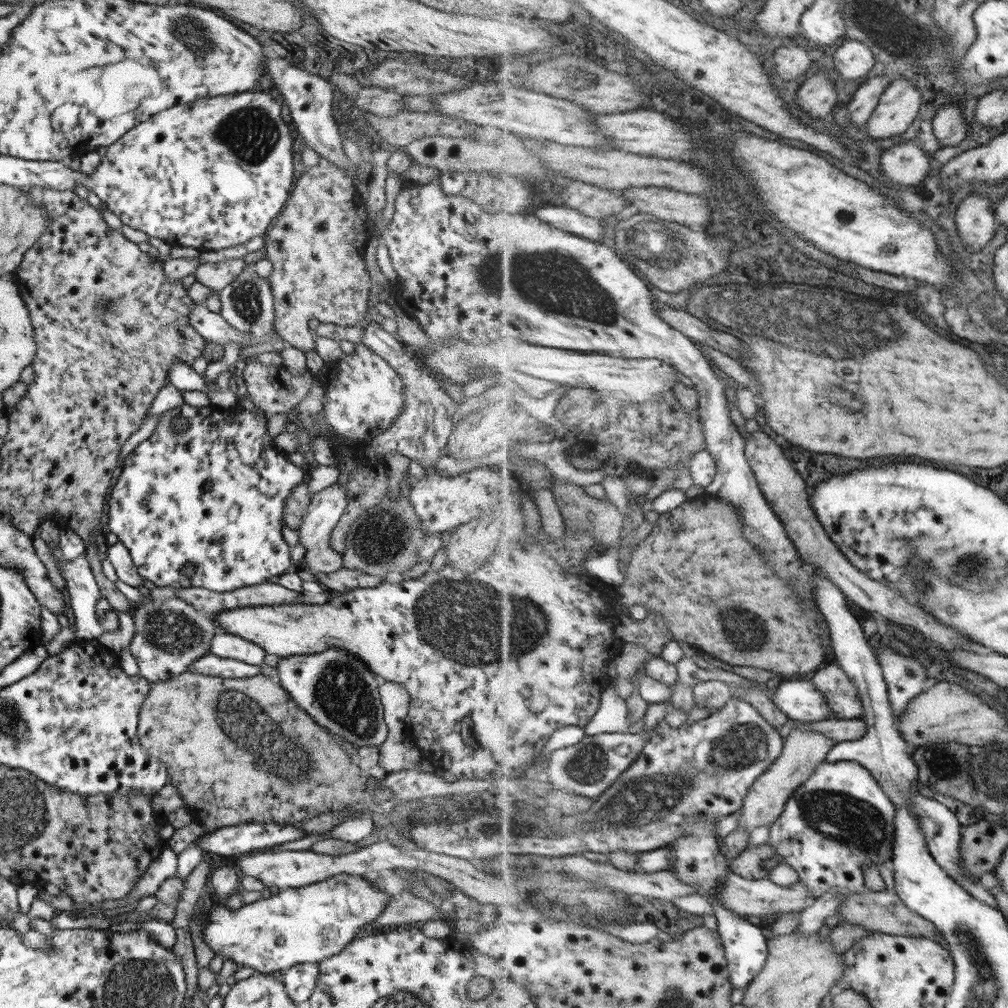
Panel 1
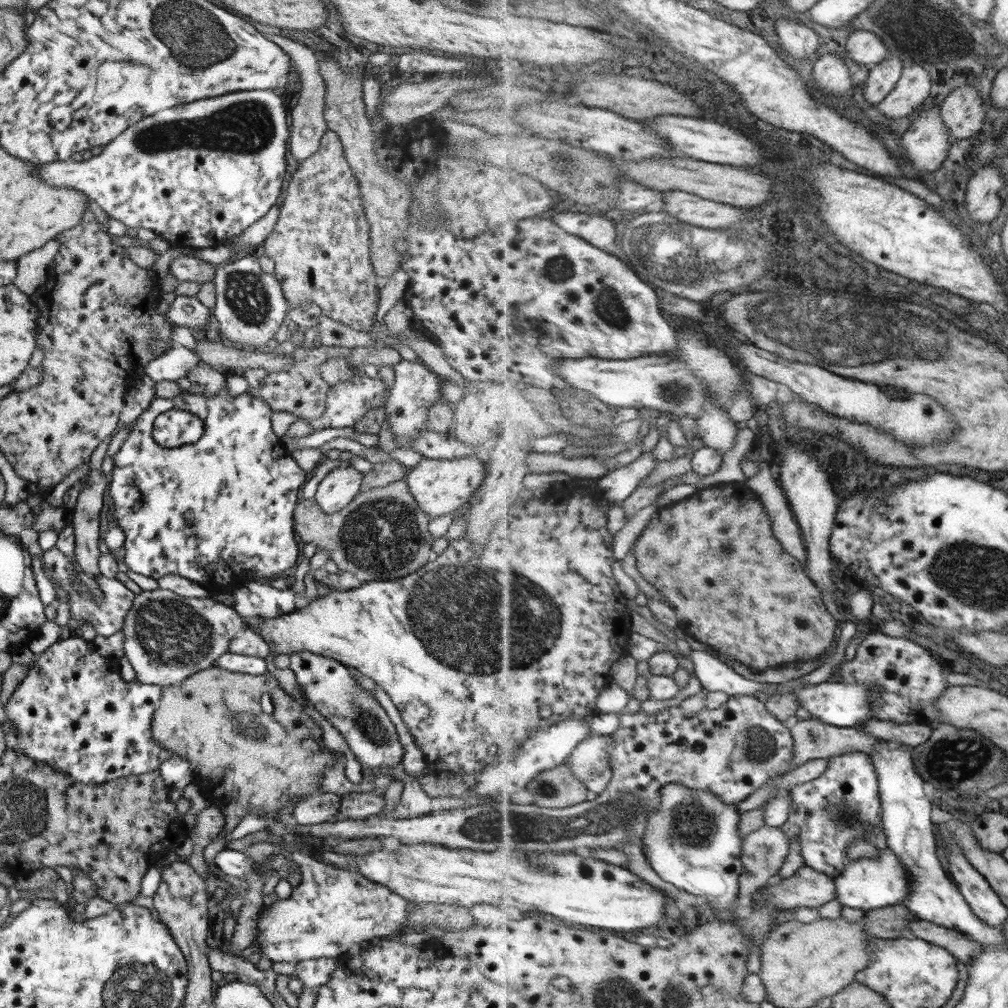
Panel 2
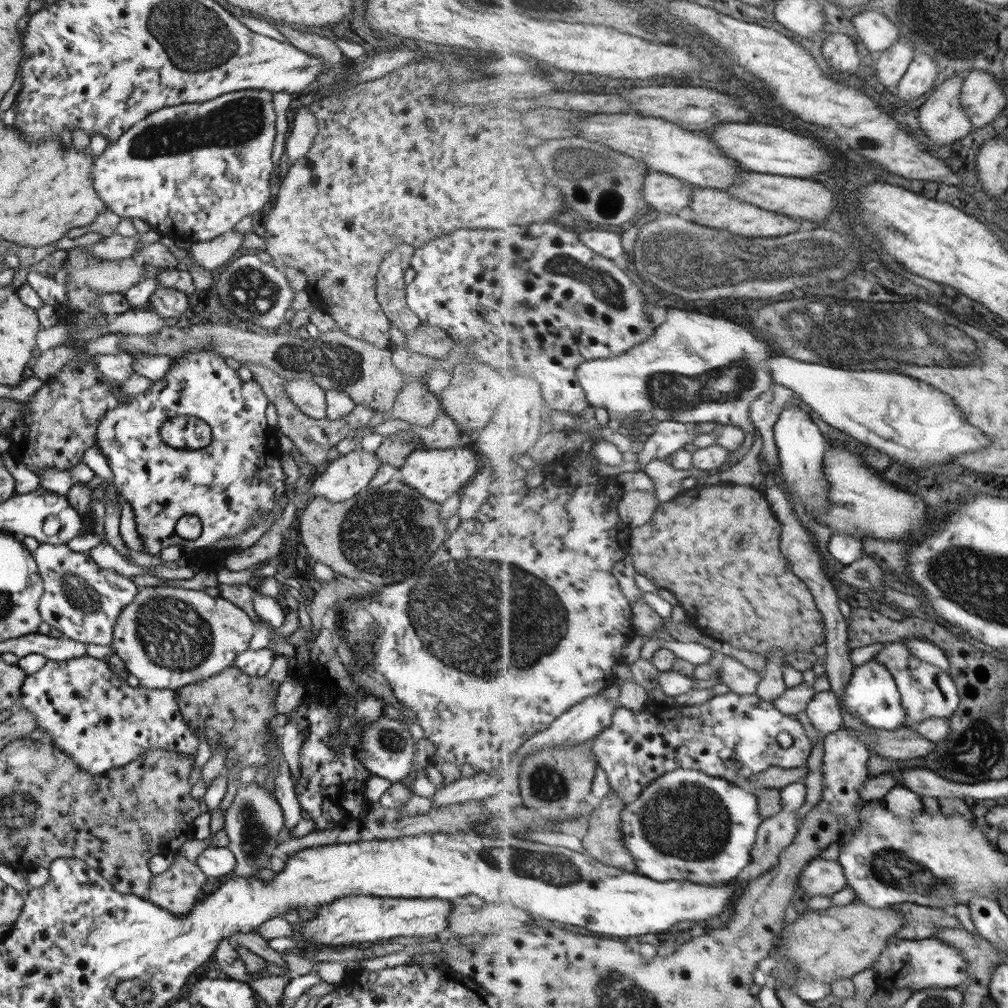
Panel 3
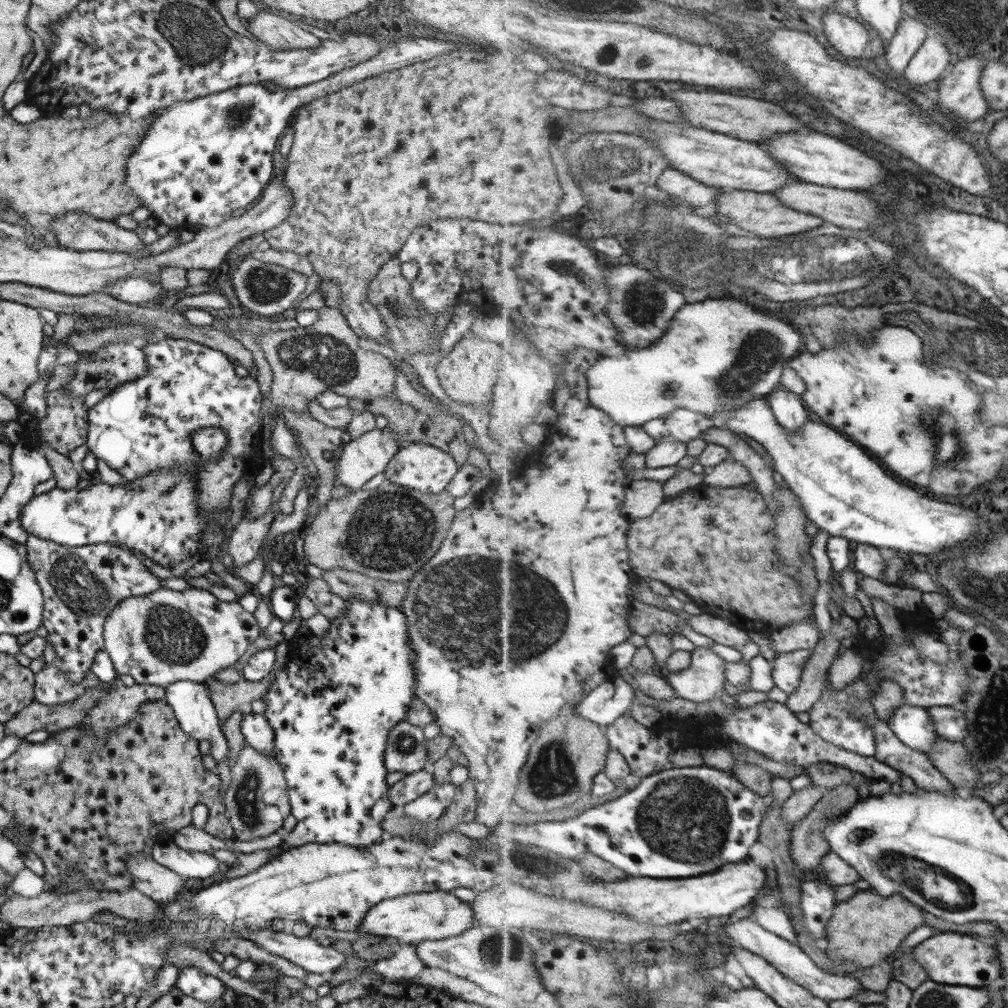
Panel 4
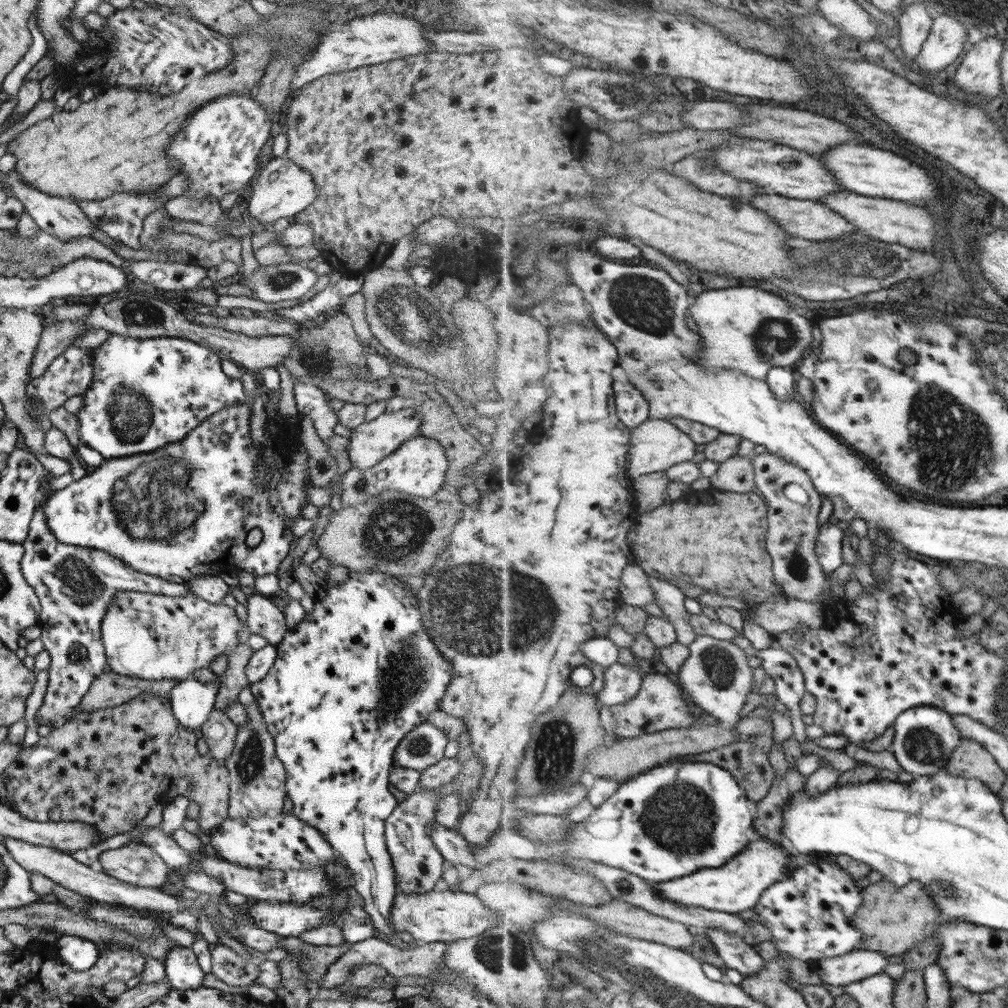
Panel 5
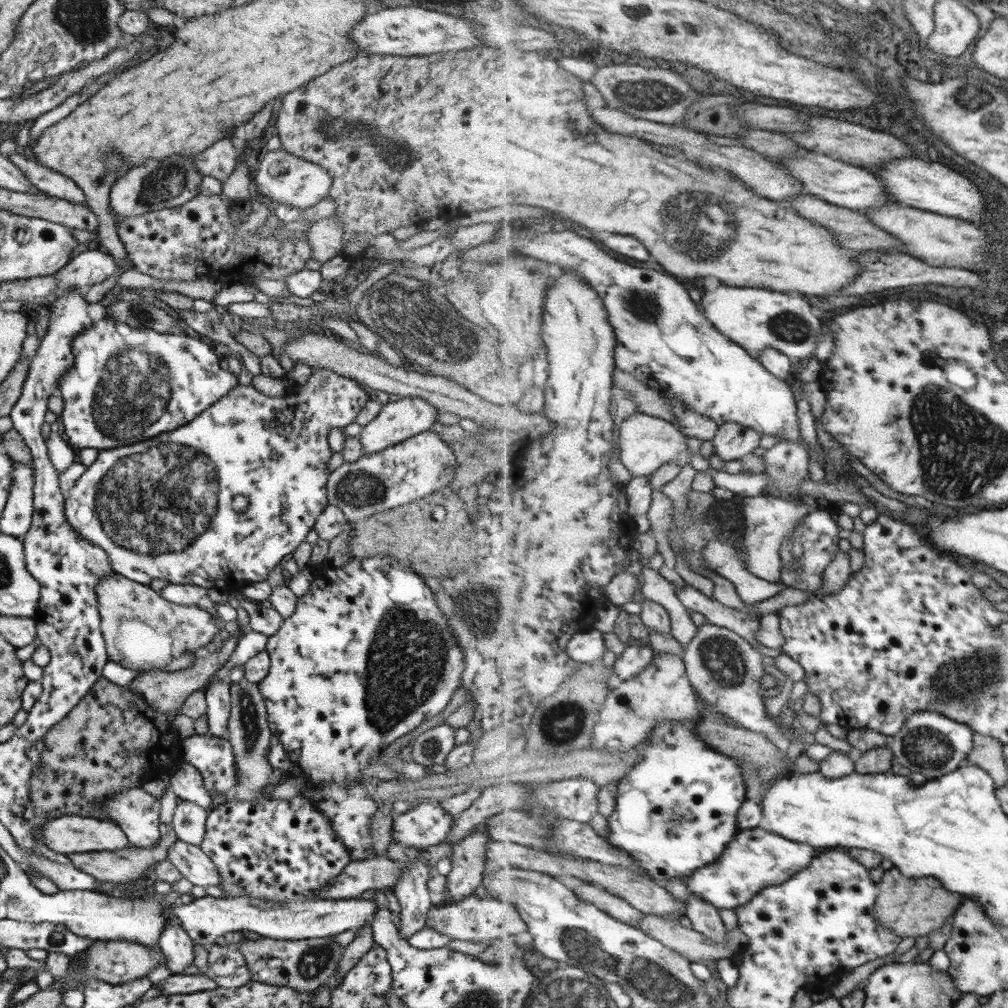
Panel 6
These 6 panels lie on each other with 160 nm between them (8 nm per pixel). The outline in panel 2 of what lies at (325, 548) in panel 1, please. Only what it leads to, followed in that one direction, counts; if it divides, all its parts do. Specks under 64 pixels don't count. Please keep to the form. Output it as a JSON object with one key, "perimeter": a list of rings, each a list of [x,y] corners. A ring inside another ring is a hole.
{"perimeter":[[[351,467],[333,468],[317,484],[314,500],[323,514],[342,510],[359,493],[363,475]]]}

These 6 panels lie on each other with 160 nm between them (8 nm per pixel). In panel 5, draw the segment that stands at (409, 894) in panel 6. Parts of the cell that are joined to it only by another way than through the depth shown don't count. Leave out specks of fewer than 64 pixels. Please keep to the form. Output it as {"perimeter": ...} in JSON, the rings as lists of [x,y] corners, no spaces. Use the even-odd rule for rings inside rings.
{"perimeter":[[[413,792],[395,805],[384,822],[384,843],[389,853],[394,876],[398,876],[395,894],[425,894],[432,890],[442,876],[444,858],[428,837],[428,826],[435,823],[434,812],[439,797]]]}

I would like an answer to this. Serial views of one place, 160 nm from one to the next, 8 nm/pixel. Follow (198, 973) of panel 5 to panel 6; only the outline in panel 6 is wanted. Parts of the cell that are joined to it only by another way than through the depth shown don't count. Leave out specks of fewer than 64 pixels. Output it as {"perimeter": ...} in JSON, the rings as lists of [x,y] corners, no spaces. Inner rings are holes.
{"perimeter":[[[169,918],[163,929],[159,934],[158,948],[165,957],[165,967],[171,975],[181,975],[184,968],[193,964],[193,944],[175,918]]]}

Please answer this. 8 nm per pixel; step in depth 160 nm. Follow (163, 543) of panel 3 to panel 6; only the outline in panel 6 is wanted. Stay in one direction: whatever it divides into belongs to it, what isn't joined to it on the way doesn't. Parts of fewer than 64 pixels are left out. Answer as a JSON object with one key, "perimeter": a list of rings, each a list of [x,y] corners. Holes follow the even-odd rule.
{"perimeter":[[[109,317],[92,322],[70,342],[74,363],[58,378],[58,395],[63,401],[61,426],[73,450],[93,448],[98,452],[143,442],[189,424],[212,402],[237,385],[237,379],[218,365],[218,355],[208,341],[181,333],[158,333],[148,328],[131,328]]]}

